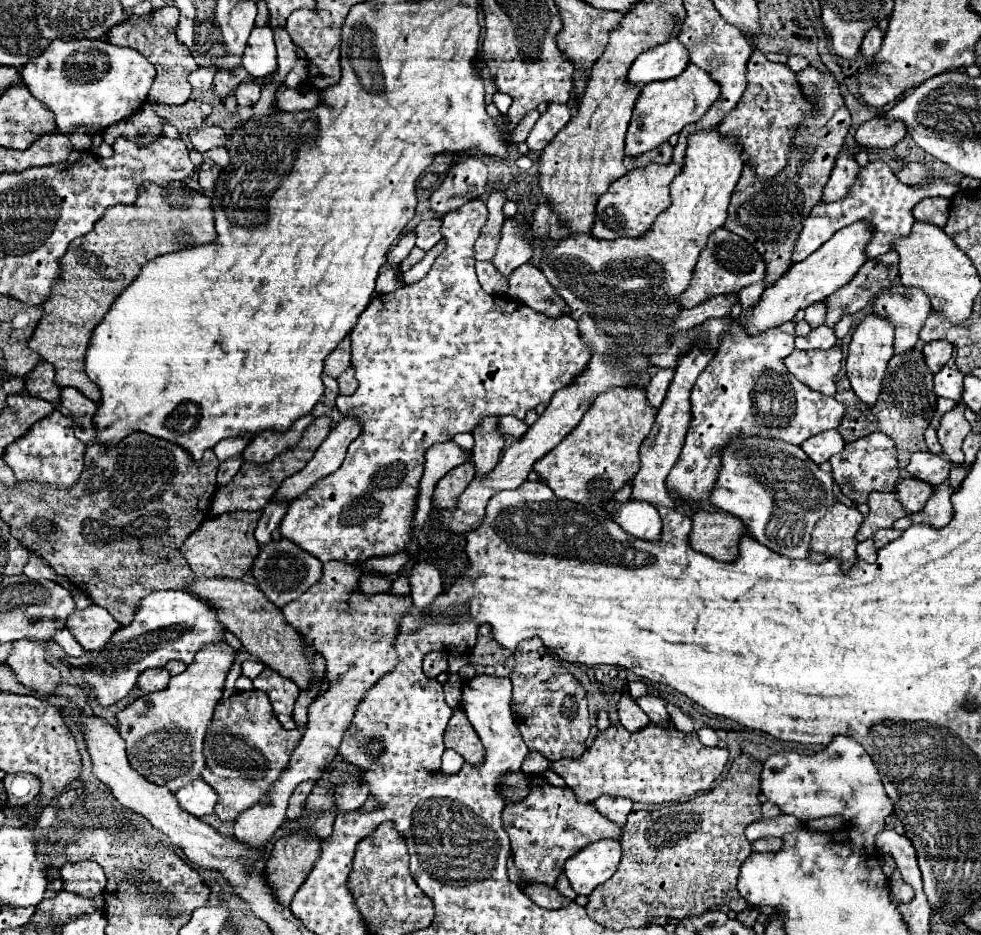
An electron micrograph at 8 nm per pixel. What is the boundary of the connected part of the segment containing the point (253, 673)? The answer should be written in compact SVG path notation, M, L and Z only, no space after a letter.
M243 661L243 665L241 665L242 674L250 679L255 679L263 669L265 669L265 665L259 661Z

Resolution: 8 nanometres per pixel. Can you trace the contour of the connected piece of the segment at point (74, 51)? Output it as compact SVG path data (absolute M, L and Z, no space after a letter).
M59 39L51 43L51 49L47 49L47 53L31 59L23 67L21 77L31 95L49 105L49 109L55 113L59 133L71 135L77 127L83 127L89 137L95 137L97 133L103 133L107 127L119 123L121 119L131 117L131 113L135 113L135 109L139 109L147 101L147 93L153 85L155 73L155 67L131 47L117 47L105 39Z

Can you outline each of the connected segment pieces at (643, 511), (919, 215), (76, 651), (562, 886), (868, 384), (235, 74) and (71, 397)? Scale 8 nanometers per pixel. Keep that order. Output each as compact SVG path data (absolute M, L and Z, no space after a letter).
M615 501L605 505L607 513L613 517L613 521L623 527L629 535L657 543L661 539L661 517L657 509L651 509L651 505L633 505L631 501L617 505Z
M927 197L927 201L919 201L913 209L913 217L917 221L925 221L937 227L943 227L949 217L951 201L945 197Z
M63 629L63 633L59 637L55 637L55 641L67 651L67 655L71 657L81 657L85 653L85 649L75 641L75 637L71 637L71 633L67 629Z
M561 873L559 875L559 879L557 879L557 885L555 885L555 889L561 893L561 895L565 895L565 897L569 897L569 899L575 899L577 897L577 893L571 889L571 885L569 885L569 879L565 877L565 873Z
M867 315L855 329L853 339L849 343L847 379L849 379L855 395L869 407L873 407L879 399L883 377L885 377L887 363L891 357L893 357L893 325L891 325L891 321L883 321L881 317Z
M239 67L239 69L231 69L231 71L225 71L225 69L219 69L215 79L213 79L213 93L221 99L225 99L227 95L231 95L235 91L235 87L241 83L241 81L247 81L249 79L249 73Z
M65 387L61 391L61 403L59 403L57 409L63 415L73 417L77 439L81 439L87 445L95 441L95 423L93 423L93 419L95 419L95 413L97 413L97 405L91 399L87 399L77 389Z

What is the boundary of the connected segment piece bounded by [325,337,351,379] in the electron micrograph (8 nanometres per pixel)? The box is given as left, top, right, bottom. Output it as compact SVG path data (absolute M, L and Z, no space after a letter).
M347 337L343 339L343 343L339 343L339 349L335 349L335 353L331 353L331 357L327 357L325 361L325 373L333 379L337 379L349 365L349 353L351 353L351 341L347 341Z

